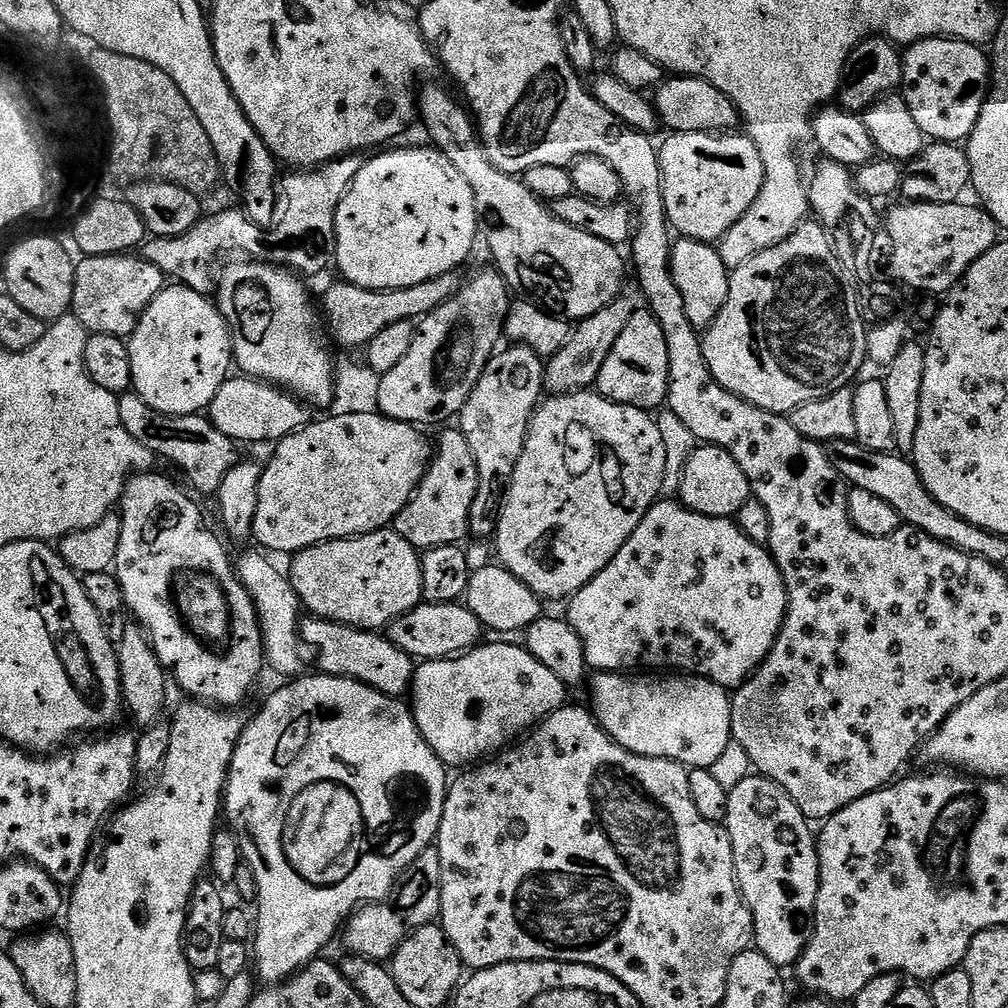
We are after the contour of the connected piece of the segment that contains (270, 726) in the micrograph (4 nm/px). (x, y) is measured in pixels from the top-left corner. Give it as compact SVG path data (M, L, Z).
M301 675L285 688L280 688L260 708L260 713L245 723L240 742L232 755L232 766L228 769L228 783L222 797L222 808L227 823L240 843L243 863L256 879L254 901L254 972L265 985L278 984L289 976L296 975L306 964L312 963L332 939L337 939L347 919L361 904L374 904L393 895L404 871L427 848L433 847L442 822L442 810L448 797L449 769L430 750L426 738L416 725L411 707L403 699L387 696L370 685L352 680L348 676Z

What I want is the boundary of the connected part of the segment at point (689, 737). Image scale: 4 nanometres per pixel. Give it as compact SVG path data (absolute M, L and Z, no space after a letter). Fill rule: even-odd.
M596 672L590 711L616 744L639 756L666 758L693 768L717 767L732 738L732 696L729 689L701 676L659 680L656 674Z

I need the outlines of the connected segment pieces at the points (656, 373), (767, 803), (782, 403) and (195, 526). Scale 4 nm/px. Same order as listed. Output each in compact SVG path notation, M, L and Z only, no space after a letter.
M637 310L634 318L626 322L626 330L622 330L618 342L614 342L614 350L610 350L606 362L602 362L594 388L606 399L619 404L645 410L659 409L668 398L669 374L666 334L652 311Z
M751 774L736 785L728 794L728 818L726 827L734 846L734 866L740 893L754 922L755 951L766 954L777 966L795 965L804 953L816 915L816 895L820 885L820 863L816 853L817 837L813 825L798 810L798 806L786 794L786 790L772 780L759 774Z
M805 222L801 224L797 232L790 234L790 238L778 242L778 246L770 246L770 250L762 250L762 254L750 258L750 262L731 269L729 296L716 320L707 327L702 336L706 366L718 384L721 384L730 394L745 400L747 404L753 404L767 412L791 414L795 408L806 402L826 398L830 394L834 394L834 390L849 387L861 375L861 373L859 374L860 367L866 364L868 354L868 328L866 323L864 324L863 314L860 313L860 300L862 301L861 293L858 291L845 261L841 260L839 254L836 253L831 232L819 222Z
M155 471L138 472L128 479L128 485L124 488L124 495L120 497L118 505L118 515L121 520L121 538L118 543L118 552L114 565L114 575L116 581L122 586L124 595L124 607L129 613L134 615L135 623L144 629L148 643L156 652L156 657L160 660L165 672L169 677L185 692L185 697L196 702L211 704L225 710L239 709L239 704L252 692L252 687L260 680L260 675L266 672L265 640L263 630L260 625L259 614L256 606L246 586L242 586L239 576L236 575L233 557L228 557L228 552L224 549L224 544L211 532L204 528L204 520L200 517L200 508L179 488L176 484L171 484L164 476L155 476Z

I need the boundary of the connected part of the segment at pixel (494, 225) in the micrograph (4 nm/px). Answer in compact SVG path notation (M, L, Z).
M428 84L419 89L418 92L418 116L422 121L424 120L424 128L428 131L428 136L431 143L439 150L444 152L450 162L454 162L454 166L457 167L462 173L462 178L466 178L466 182L470 182L470 186L474 190L474 198L476 199L476 214L478 217L479 227L482 229L482 240L488 243L488 248L492 251L492 260L494 263L495 271L499 272L508 282L509 289L515 290L516 288L520 292L525 292L525 297L531 298L535 303L539 304L541 308L549 311L554 316L559 316L569 322L579 322L585 320L587 316L593 316L598 314L598 310L602 310L610 302L614 302L617 296L621 295L622 289L620 288L624 284L624 264L626 268L626 260L620 257L621 249L615 244L607 244L602 242L602 238L594 238L590 234L582 234L582 230L574 230L574 226L570 226L566 222L562 222L557 216L550 211L545 204L545 201L538 199L529 188L524 185L523 179L520 176L511 176L506 174L502 170L498 170L498 166L494 166L494 162L490 162L490 158L486 154L483 144L480 143L480 137L478 135L477 125L474 123L473 117L470 115L469 109L465 107L463 103L460 104L447 92L444 88L439 88L436 84Z

